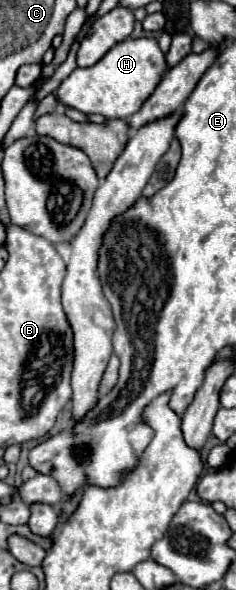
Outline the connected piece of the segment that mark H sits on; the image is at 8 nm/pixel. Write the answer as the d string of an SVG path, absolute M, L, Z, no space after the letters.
M124 39L116 43L98 63L92 67L76 67L56 89L56 101L82 111L82 113L100 113L106 119L128 119L140 105L152 95L166 71L164 53L160 51L156 39Z

